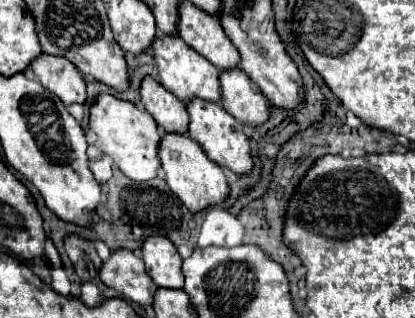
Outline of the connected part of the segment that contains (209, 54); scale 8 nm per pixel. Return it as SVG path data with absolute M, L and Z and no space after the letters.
M179 1L177 35L211 61L217 69L231 69L239 63L237 49L227 39L217 17L209 17L203 9L197 9L189 1Z

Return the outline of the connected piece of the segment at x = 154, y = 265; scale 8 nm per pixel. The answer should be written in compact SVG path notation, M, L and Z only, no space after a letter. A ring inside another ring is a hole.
M149 235L141 247L143 263L159 287L167 289L181 289L183 287L183 273L181 273L181 255L173 247L167 237Z

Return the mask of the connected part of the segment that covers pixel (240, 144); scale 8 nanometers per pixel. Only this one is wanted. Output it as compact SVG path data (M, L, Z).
M189 101L185 109L189 113L189 135L205 149L211 161L225 165L239 175L247 173L253 167L253 159L249 155L249 139L243 133L241 121L229 115L219 103L211 103L211 101Z

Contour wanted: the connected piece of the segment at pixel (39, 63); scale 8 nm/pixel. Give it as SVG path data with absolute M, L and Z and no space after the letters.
M41 53L41 57L33 61L31 69L39 83L51 93L55 93L65 105L83 103L87 99L83 75L69 61L65 61L65 57Z

